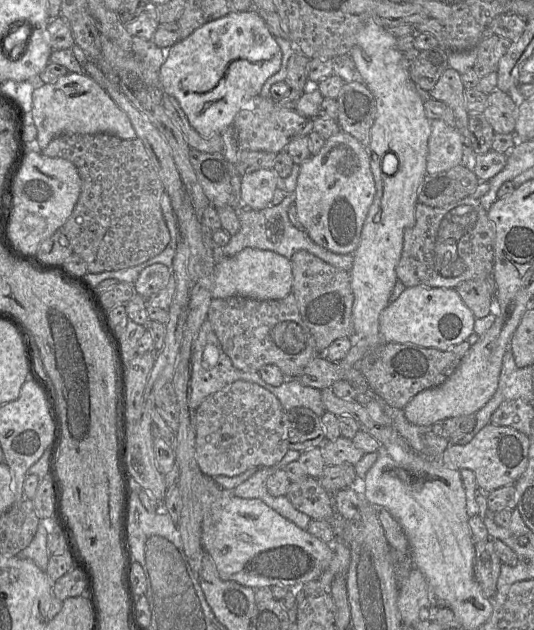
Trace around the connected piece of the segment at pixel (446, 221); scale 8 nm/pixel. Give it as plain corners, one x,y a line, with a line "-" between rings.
467,196
441,208
418,202
415,224
404,232
396,276
405,287
455,288
463,281
492,276
494,256
494,227
479,199

